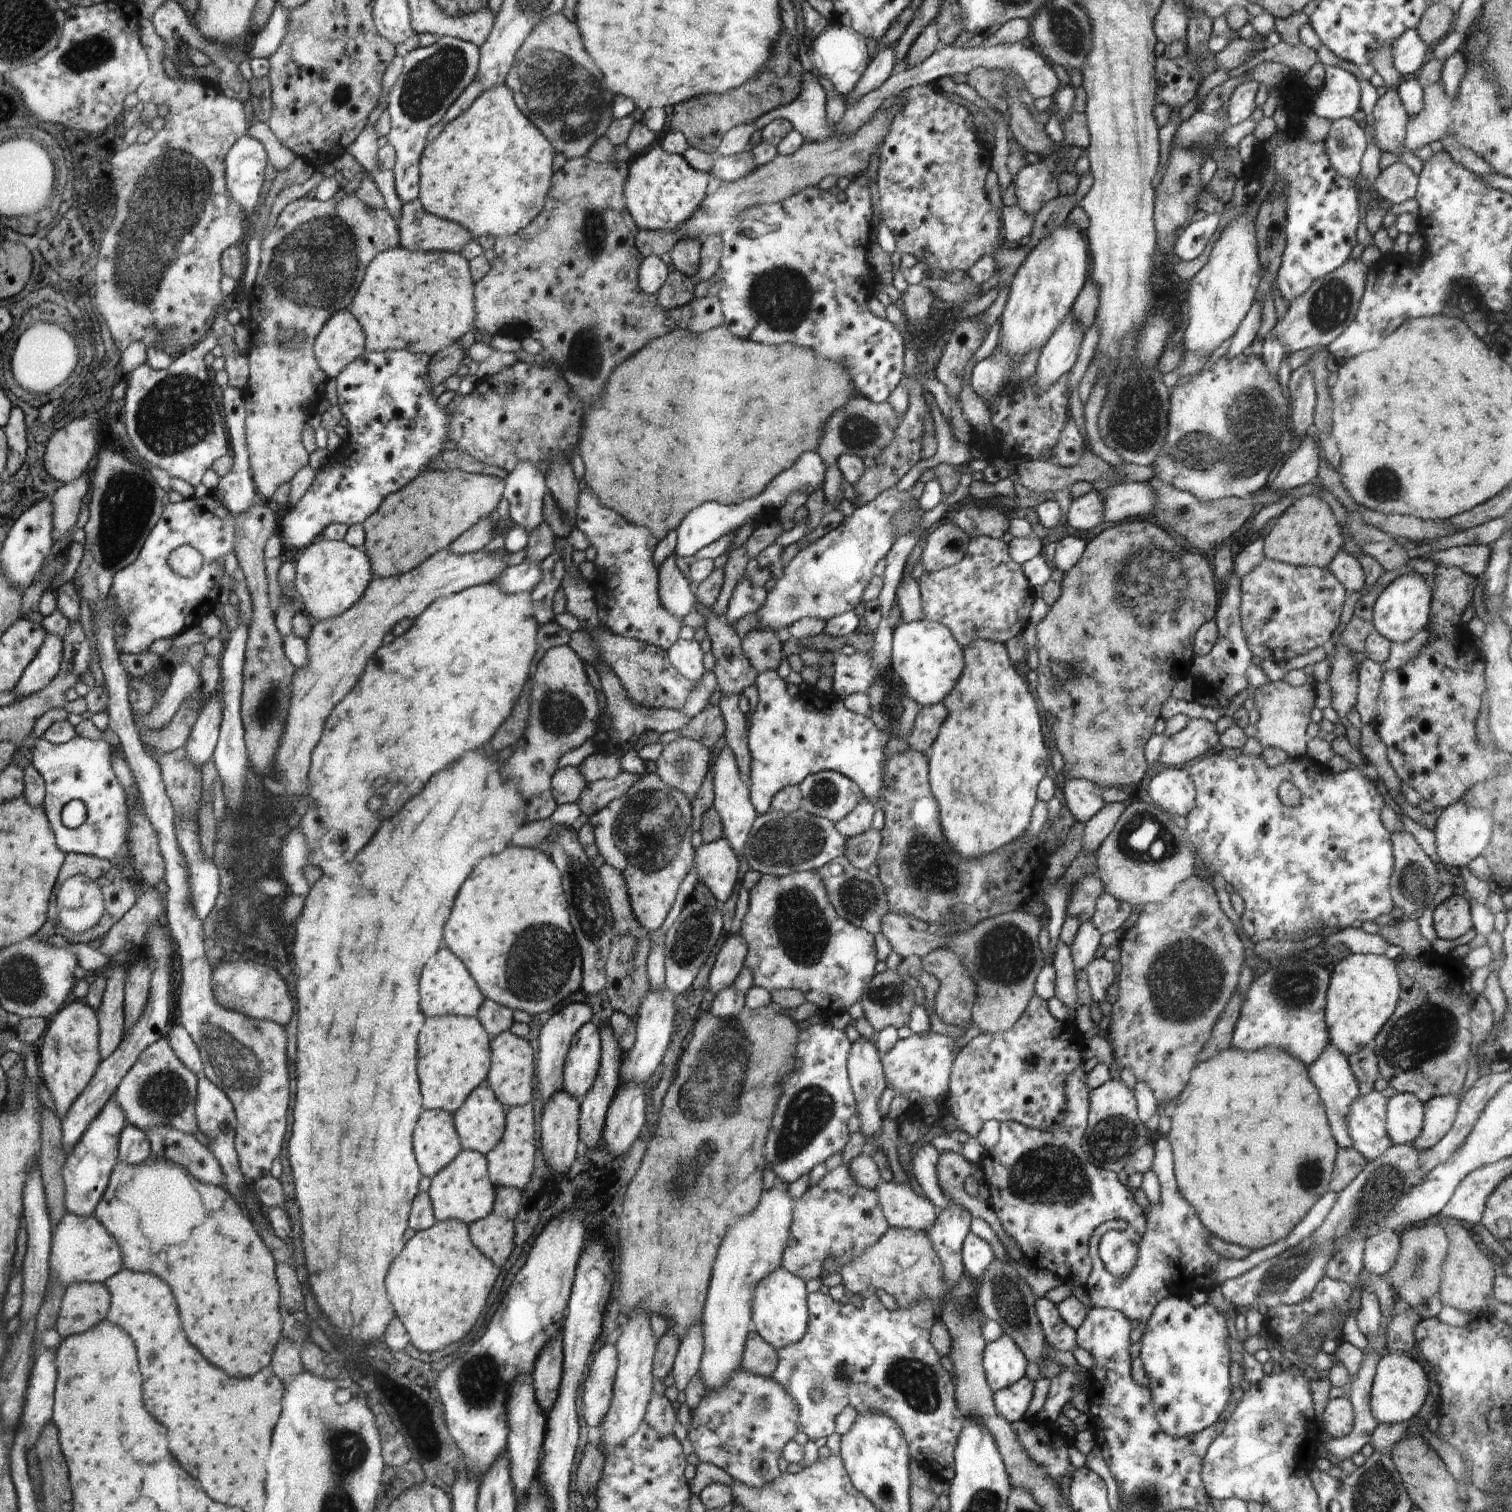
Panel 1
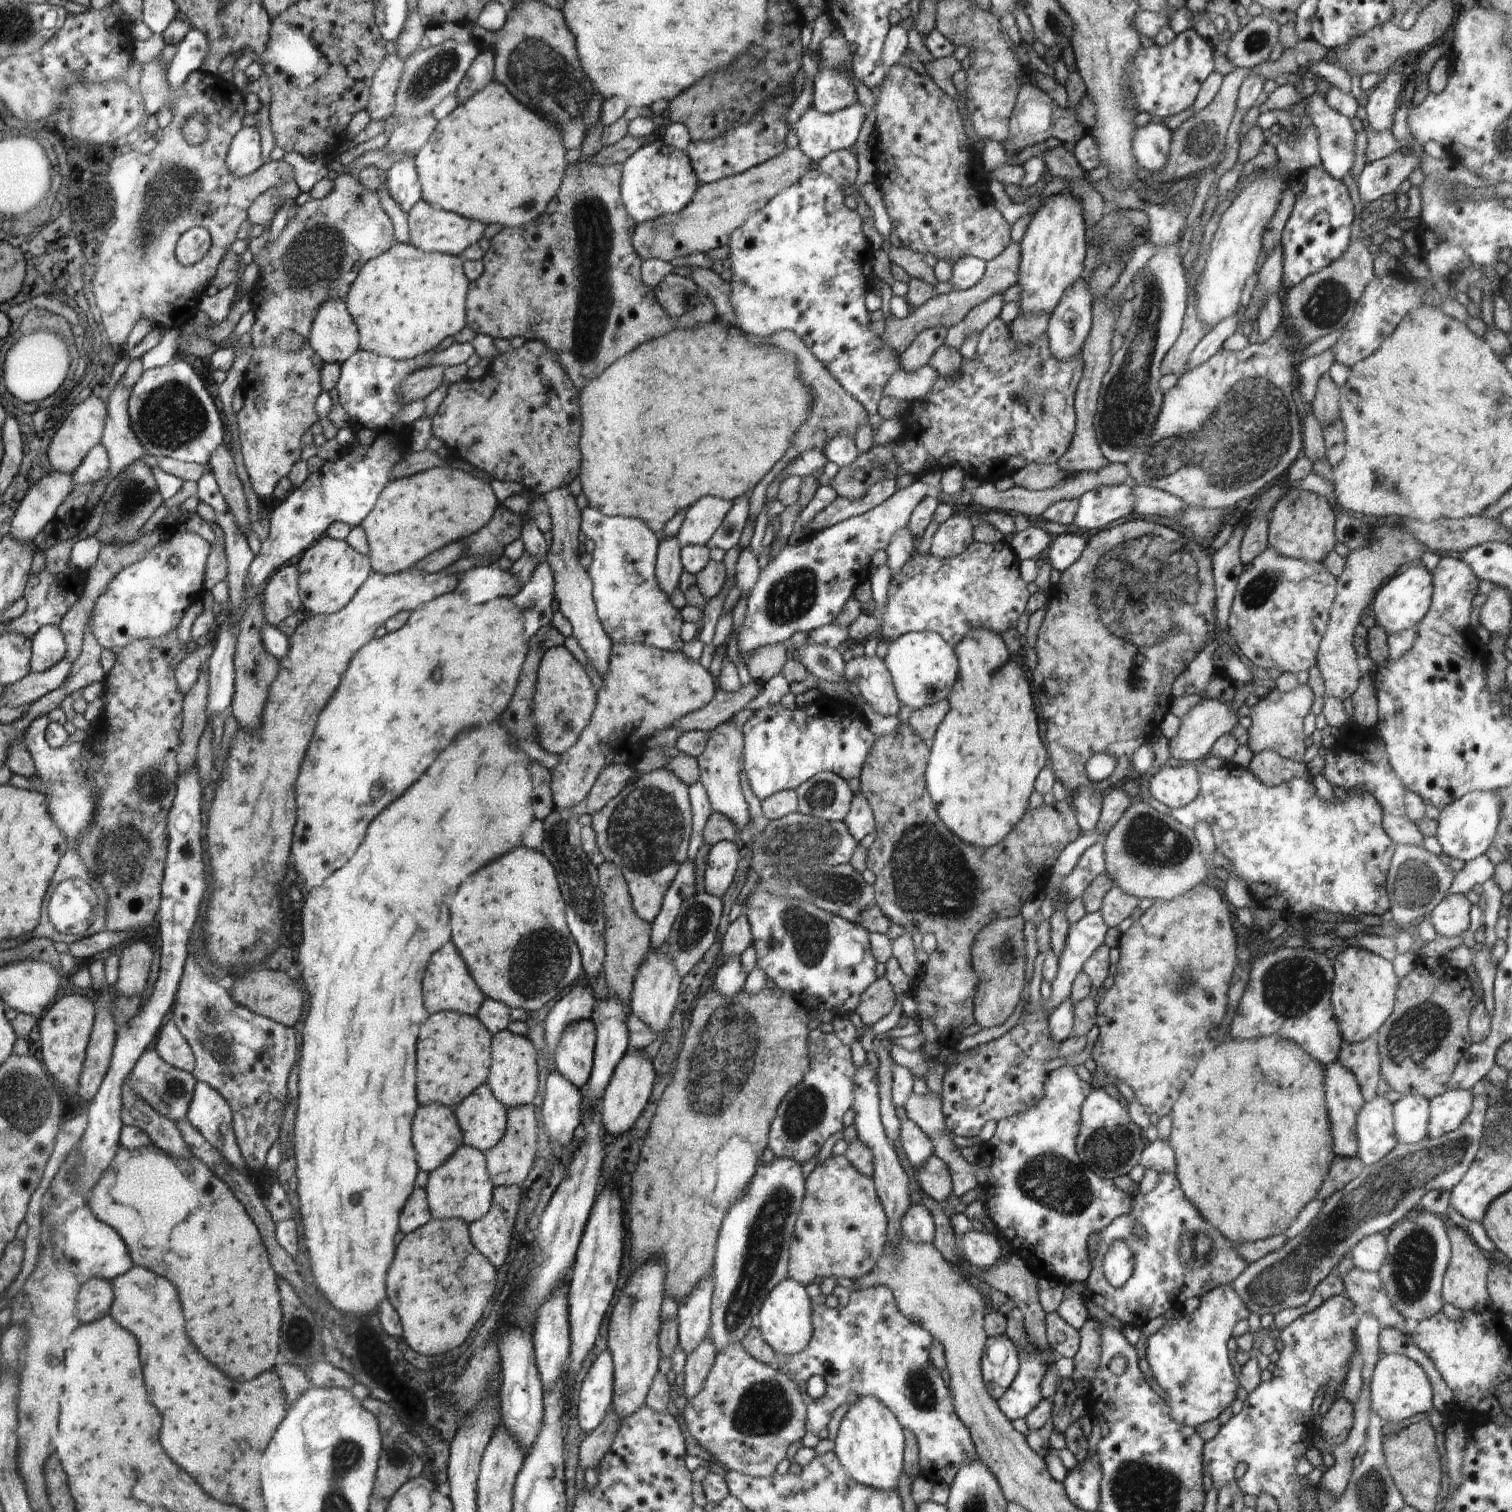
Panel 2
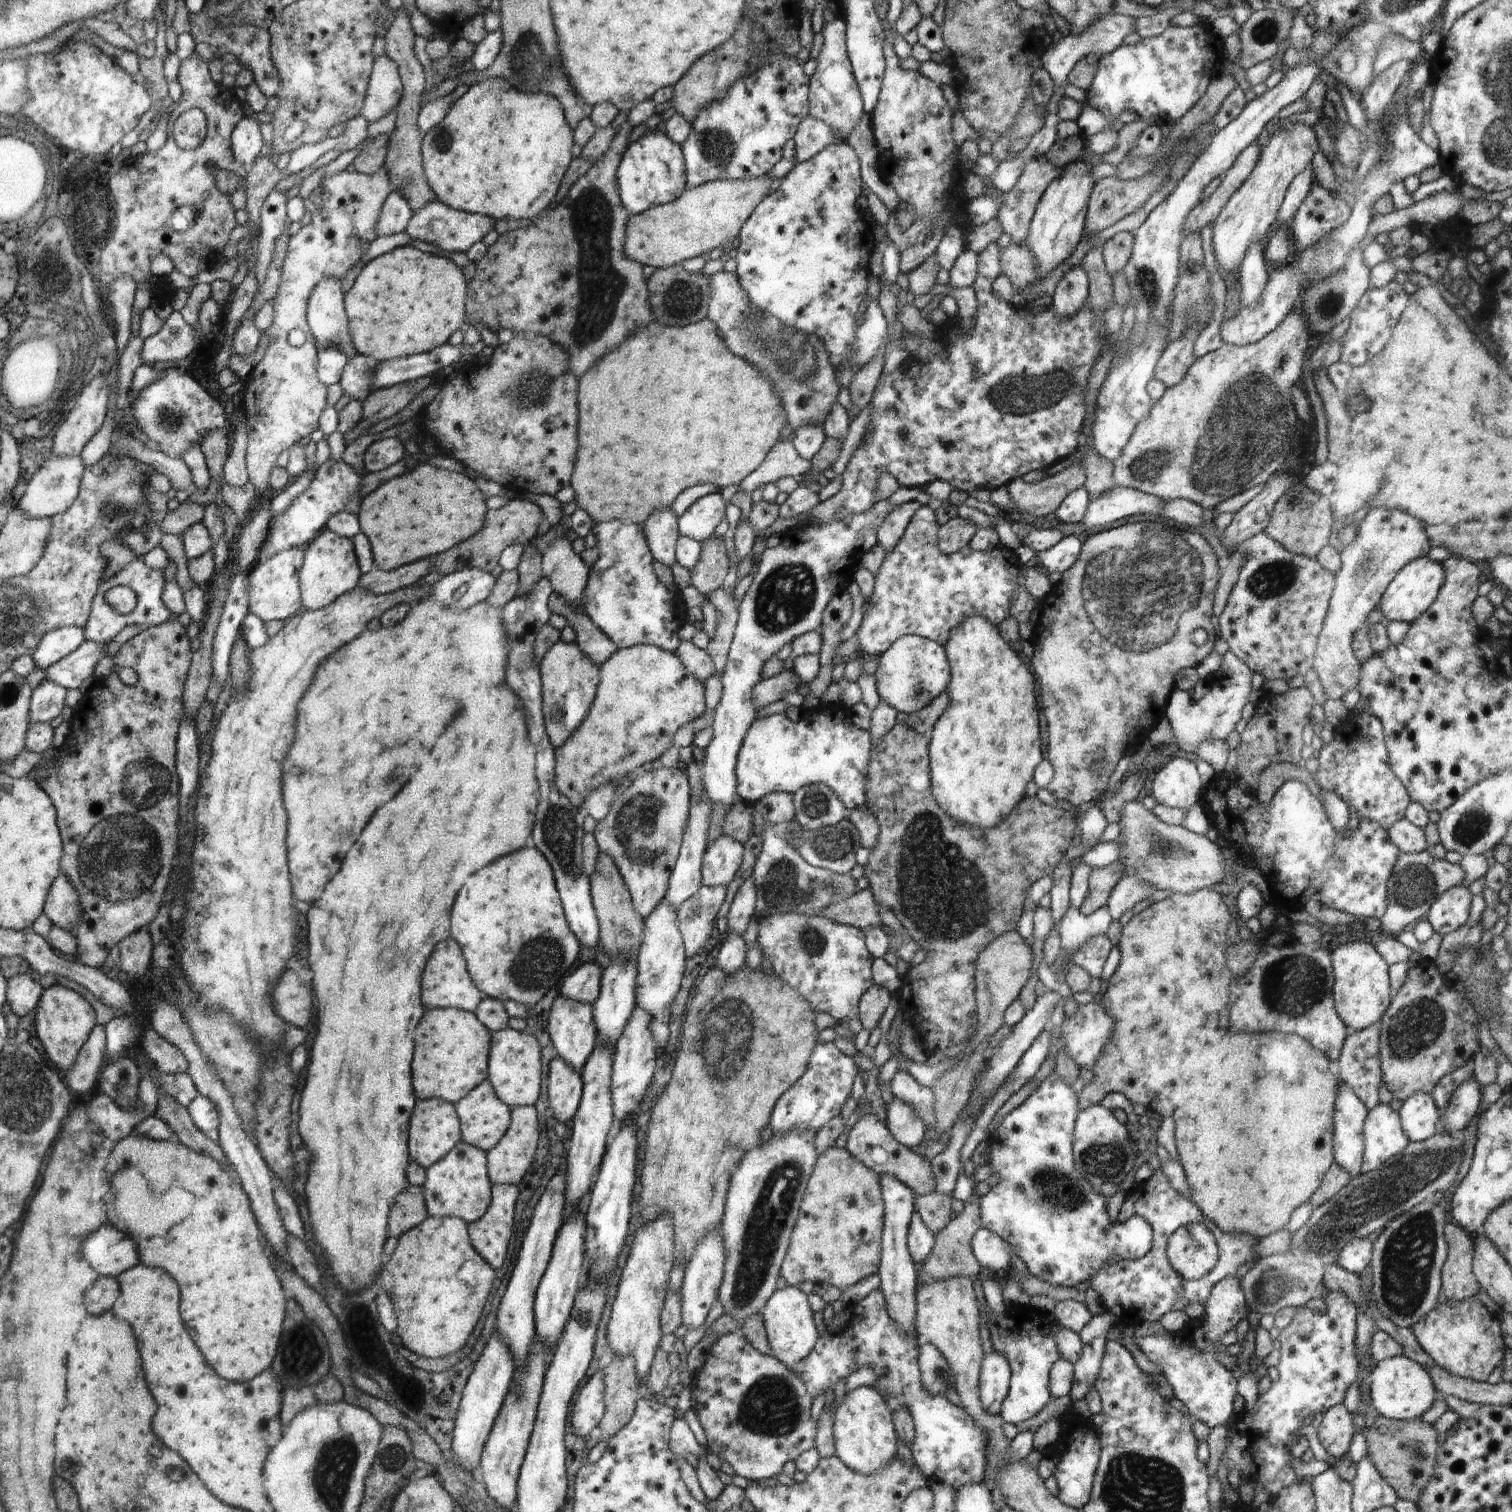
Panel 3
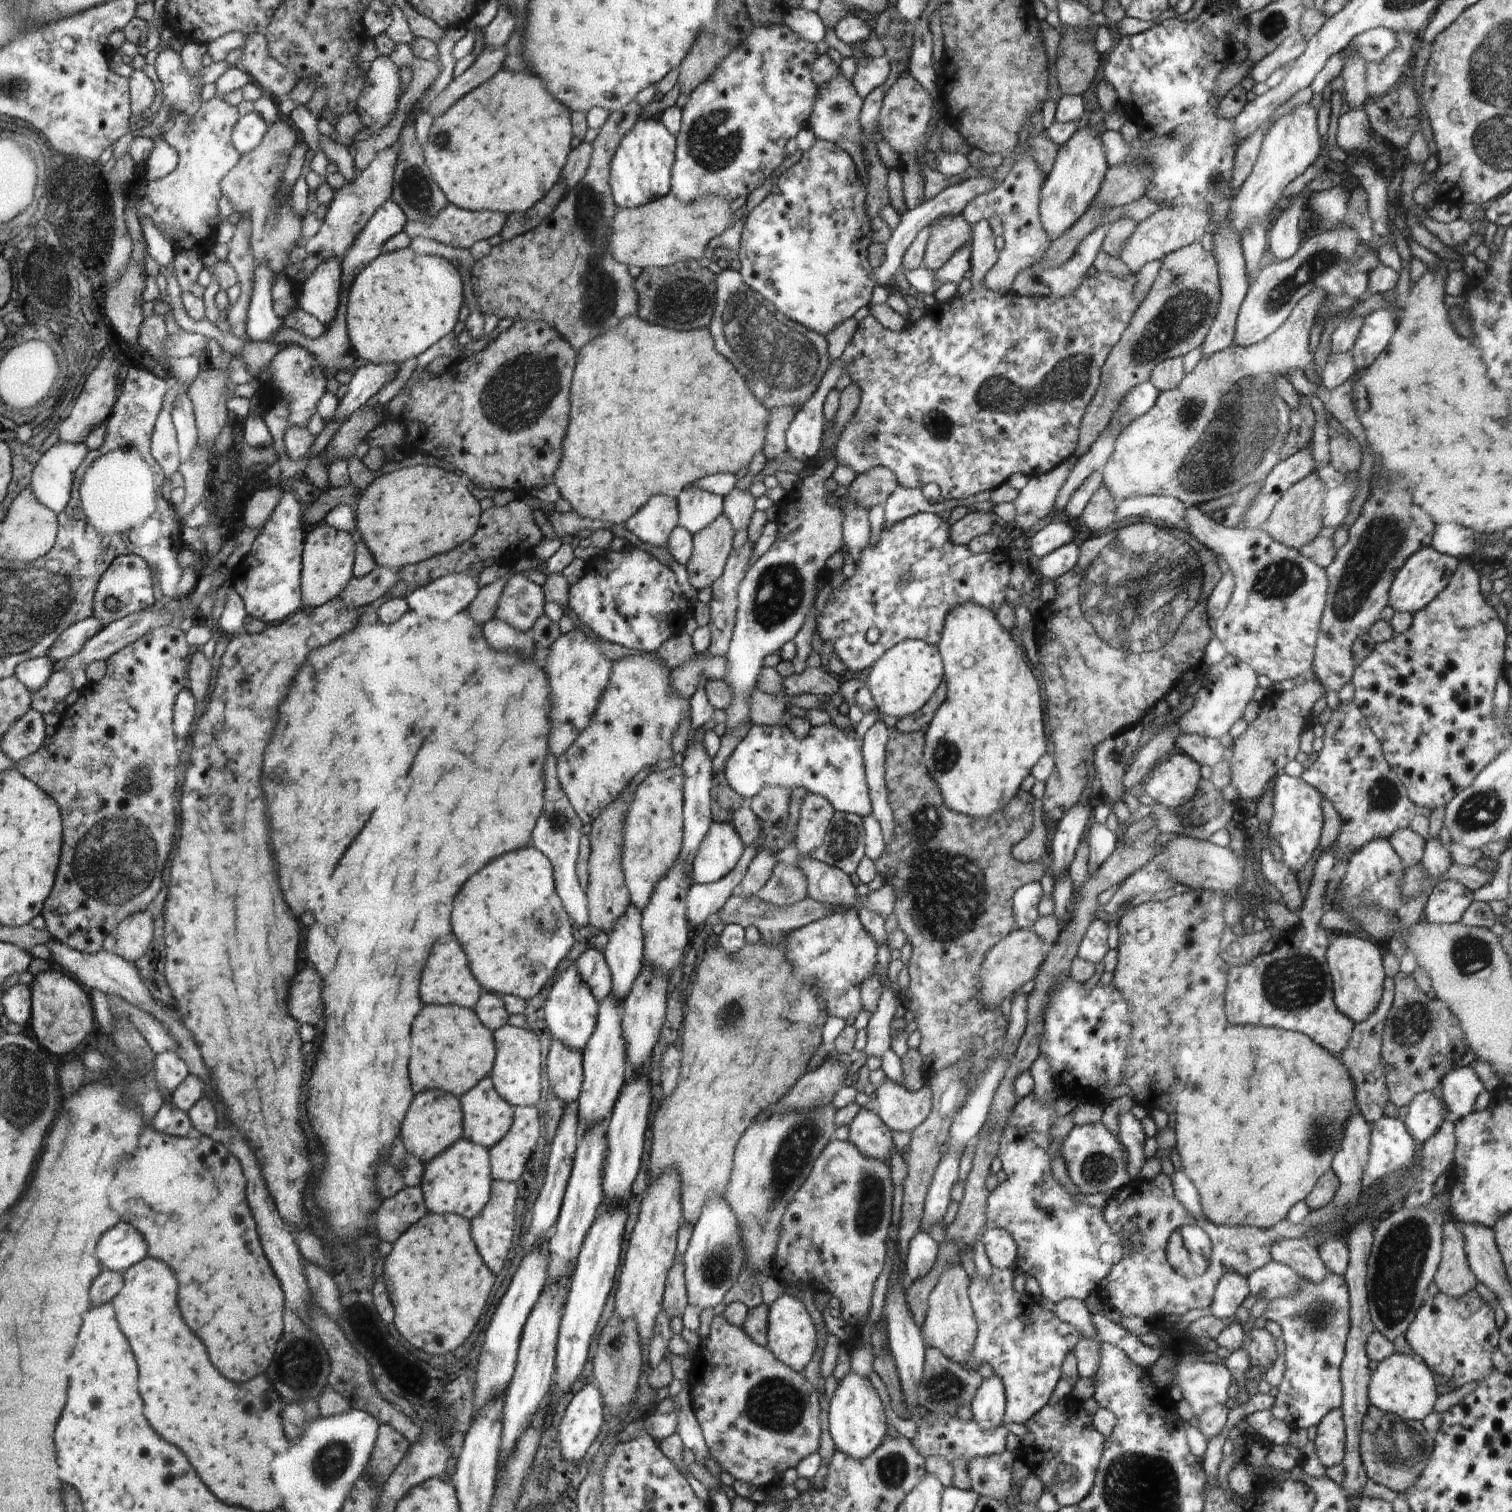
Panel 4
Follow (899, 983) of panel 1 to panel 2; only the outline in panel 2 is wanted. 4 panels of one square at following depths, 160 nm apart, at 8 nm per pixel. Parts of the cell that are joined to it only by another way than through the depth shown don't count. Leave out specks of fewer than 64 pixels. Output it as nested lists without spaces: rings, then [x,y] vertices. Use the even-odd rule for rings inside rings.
[[[880,977],[863,993],[855,1012],[868,1029],[892,1011],[896,999],[896,992],[888,982],[888,978]]]

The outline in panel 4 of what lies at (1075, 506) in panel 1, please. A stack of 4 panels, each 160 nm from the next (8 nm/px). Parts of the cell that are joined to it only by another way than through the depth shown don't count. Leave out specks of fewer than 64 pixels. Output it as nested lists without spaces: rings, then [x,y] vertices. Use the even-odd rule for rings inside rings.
[[[1165,495],[1136,496],[1124,500],[1119,507],[1116,507],[1114,516],[1117,521],[1122,521],[1129,516],[1166,520],[1168,516],[1185,518],[1186,510],[1185,505],[1173,497]]]

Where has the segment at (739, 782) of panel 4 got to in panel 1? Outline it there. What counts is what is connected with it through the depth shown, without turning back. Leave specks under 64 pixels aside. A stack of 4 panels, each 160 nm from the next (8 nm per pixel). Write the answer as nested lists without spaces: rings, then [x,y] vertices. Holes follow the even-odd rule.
[[[777,671],[762,672],[757,676],[755,685],[760,693],[757,710],[750,716],[750,728],[747,732],[747,746],[751,756],[748,788],[751,790],[751,802],[762,815],[771,808],[771,802],[786,786],[800,785],[808,776],[821,771],[835,771],[854,782],[864,798],[870,804],[880,805],[880,792],[884,788],[884,766],[886,766],[884,746],[890,740],[886,732],[880,732],[868,716],[855,714],[846,709],[843,700],[830,700],[828,705],[821,705],[812,692],[798,694],[792,698],[788,693],[785,680]]]

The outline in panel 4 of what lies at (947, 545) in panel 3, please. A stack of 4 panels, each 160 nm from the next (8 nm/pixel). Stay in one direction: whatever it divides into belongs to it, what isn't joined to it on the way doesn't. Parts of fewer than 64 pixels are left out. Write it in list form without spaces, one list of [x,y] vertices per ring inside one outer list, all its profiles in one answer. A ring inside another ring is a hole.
[[[971,511],[955,524],[950,524],[951,541],[967,546],[976,536],[992,533],[996,523],[997,519],[991,512]]]

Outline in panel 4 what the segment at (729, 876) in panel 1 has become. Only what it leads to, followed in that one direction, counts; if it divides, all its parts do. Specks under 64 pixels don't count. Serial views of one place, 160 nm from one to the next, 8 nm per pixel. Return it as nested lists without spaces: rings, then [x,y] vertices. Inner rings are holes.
[[[712,822],[692,862],[694,883],[716,883],[729,875],[742,859],[743,840],[730,823]]]

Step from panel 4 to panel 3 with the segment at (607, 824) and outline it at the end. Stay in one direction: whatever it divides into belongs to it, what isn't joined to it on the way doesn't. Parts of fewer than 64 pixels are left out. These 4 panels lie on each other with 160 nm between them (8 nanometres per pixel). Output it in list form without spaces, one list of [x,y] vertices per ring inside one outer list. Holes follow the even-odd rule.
[[[600,852],[596,870],[590,877],[592,901],[600,926],[600,945],[610,960],[635,960],[643,945],[646,920],[634,909],[630,892],[620,875],[619,868],[611,856]]]

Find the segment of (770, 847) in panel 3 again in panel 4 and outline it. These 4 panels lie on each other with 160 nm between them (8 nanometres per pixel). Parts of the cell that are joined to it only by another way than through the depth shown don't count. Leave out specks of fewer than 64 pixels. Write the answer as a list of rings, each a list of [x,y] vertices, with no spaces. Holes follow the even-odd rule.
[[[778,861],[772,875],[758,890],[756,898],[776,907],[794,906],[808,897],[808,880],[802,869],[794,864]]]

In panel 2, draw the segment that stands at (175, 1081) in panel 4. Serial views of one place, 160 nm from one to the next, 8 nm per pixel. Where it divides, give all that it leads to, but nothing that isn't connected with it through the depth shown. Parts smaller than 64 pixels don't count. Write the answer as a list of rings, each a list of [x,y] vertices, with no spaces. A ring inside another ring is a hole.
[[[175,1020],[164,1026],[156,1050],[160,1052],[160,1056],[164,1056],[164,1060],[168,1060],[169,1064],[180,1068],[180,1070],[194,1073],[197,1068],[194,1050]]]

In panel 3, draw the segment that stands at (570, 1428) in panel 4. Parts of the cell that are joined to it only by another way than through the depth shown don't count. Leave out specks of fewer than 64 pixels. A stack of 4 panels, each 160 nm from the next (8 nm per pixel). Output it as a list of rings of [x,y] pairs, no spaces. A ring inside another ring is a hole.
[[[603,1368],[580,1390],[572,1408],[572,1432],[576,1436],[588,1438],[588,1434],[601,1424],[602,1414],[606,1414],[606,1388]]]

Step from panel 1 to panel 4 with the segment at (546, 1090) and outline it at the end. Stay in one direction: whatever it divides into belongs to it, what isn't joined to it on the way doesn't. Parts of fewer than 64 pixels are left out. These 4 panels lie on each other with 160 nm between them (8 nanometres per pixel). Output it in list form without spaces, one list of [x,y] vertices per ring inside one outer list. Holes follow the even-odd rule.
[[[590,948],[575,961],[575,964],[580,978],[591,988],[596,1000],[602,1002],[611,995],[612,976],[606,957],[600,950]]]

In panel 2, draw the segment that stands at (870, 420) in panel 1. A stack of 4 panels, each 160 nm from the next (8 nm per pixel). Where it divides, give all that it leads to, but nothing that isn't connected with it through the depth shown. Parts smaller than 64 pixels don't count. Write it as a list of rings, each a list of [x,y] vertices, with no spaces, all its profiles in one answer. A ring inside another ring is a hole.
[[[786,330],[774,332],[774,334],[768,336],[768,338],[756,338],[756,336],[747,334],[746,338],[758,343],[772,344],[772,346],[776,346],[779,350],[784,350],[788,356],[794,356],[794,358],[798,360],[798,364],[800,364],[800,380],[804,380],[804,384],[808,386],[808,390],[810,390],[812,396],[814,396],[814,398],[812,398],[811,414],[808,416],[807,422],[804,423],[803,427],[796,433],[795,442],[791,444],[781,460],[774,465],[770,472],[763,476],[762,480],[760,480],[751,491],[747,518],[752,516],[755,525],[760,528],[761,526],[757,518],[766,503],[766,488],[772,484],[776,476],[778,476],[786,466],[793,463],[804,450],[810,450],[810,448],[814,448],[814,450],[818,450],[818,452],[824,454],[824,450],[826,450],[828,444],[832,442],[832,436],[840,436],[840,432],[844,432],[844,434],[848,434],[850,438],[856,440],[856,430],[858,430],[860,422],[866,420],[866,422],[874,424],[874,421],[868,416],[867,409],[839,384],[839,381],[832,376],[830,370],[828,370],[820,360],[816,360],[816,356],[812,354],[811,348],[808,348],[808,345],[804,344],[804,341],[800,340],[800,337],[796,336],[794,332]]]

